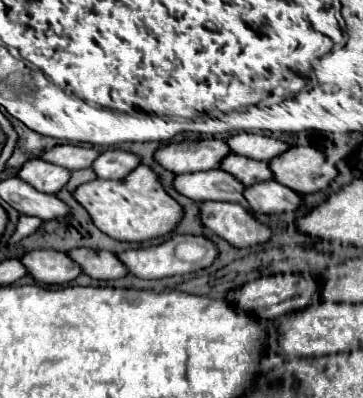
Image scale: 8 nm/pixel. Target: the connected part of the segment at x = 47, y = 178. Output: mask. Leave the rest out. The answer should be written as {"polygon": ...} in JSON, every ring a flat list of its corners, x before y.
{"polygon":[[44,160,26,162,24,168,18,172,18,176,28,180,34,188,38,188,42,192,50,192,50,194,60,192,66,186,66,182,70,180,68,170,64,170,62,166,44,162]]}

